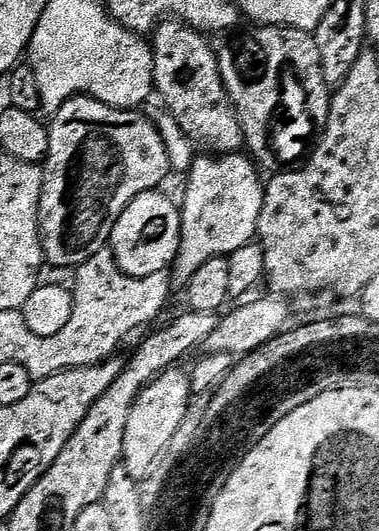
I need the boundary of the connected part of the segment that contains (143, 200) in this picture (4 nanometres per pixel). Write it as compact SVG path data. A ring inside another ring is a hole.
M152 189L144 191L134 198L126 210L119 216L114 224L114 230L111 231L109 240L109 249L112 250L115 260L119 264L121 271L128 275L151 275L158 276L167 265L173 263L175 254L180 248L181 216L179 205L168 198L164 191Z

